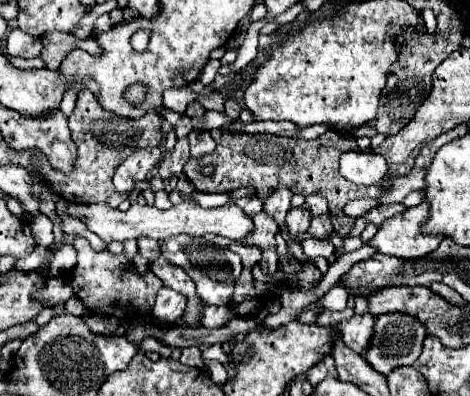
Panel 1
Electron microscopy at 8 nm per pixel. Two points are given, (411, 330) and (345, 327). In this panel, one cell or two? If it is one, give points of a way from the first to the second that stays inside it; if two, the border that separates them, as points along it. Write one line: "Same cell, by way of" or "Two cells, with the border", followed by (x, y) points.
Two cells, with the border (363, 356), (367, 353), (367, 350), (369, 349), (369, 346), (371, 345), (374, 336), (375, 319)

